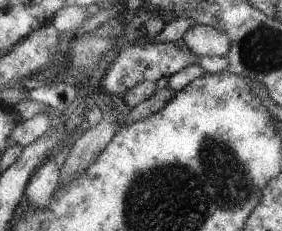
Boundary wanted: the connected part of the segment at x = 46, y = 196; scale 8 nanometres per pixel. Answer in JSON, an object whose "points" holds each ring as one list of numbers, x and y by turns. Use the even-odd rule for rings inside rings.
{"points":[[53,158,40,165,25,186,24,196,29,204,38,209,46,209,53,192,59,186,59,178,59,168]]}

